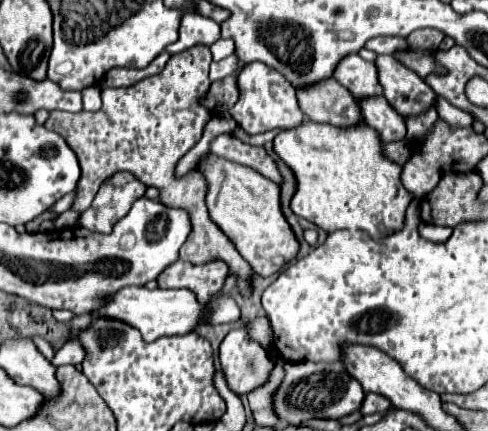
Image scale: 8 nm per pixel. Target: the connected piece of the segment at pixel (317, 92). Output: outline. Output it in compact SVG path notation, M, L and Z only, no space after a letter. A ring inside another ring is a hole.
M333 77L297 89L297 101L305 119L317 123L351 127L363 121L357 99L353 99L353 95Z

